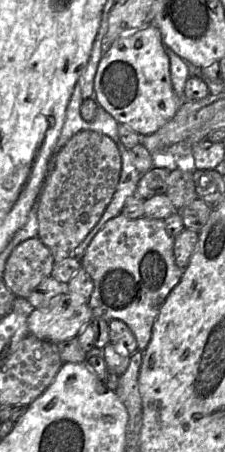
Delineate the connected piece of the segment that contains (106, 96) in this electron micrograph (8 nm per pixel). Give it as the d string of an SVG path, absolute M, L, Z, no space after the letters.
M154 24L120 36L103 53L94 78L93 99L118 124L141 136L154 134L173 118L185 100L173 89L170 59Z

